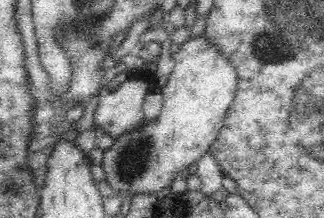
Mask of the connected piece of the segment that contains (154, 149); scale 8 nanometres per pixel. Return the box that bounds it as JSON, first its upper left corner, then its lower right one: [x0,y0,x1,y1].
[89,35,237,202]

